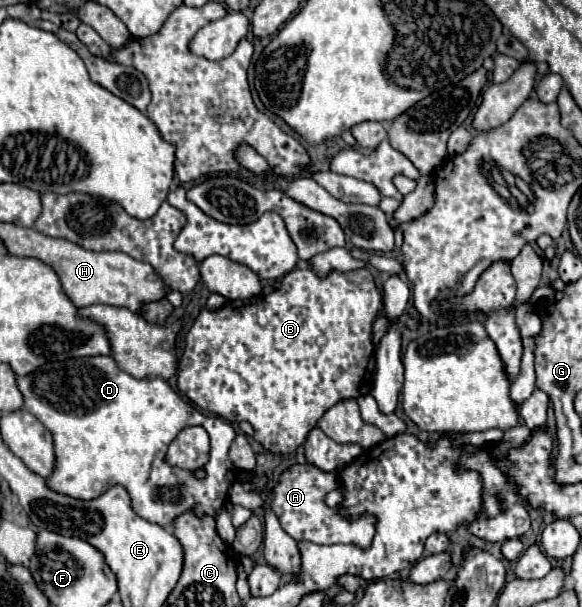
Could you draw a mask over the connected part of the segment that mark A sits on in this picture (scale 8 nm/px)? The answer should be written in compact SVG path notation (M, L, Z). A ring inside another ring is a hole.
M294 463L280 477L270 491L270 509L276 513L282 529L296 541L310 541L318 545L350 543L360 549L368 549L376 529L374 515L350 517L342 515L338 507L328 507L324 503L326 495L338 487L338 475L318 469L310 463Z

